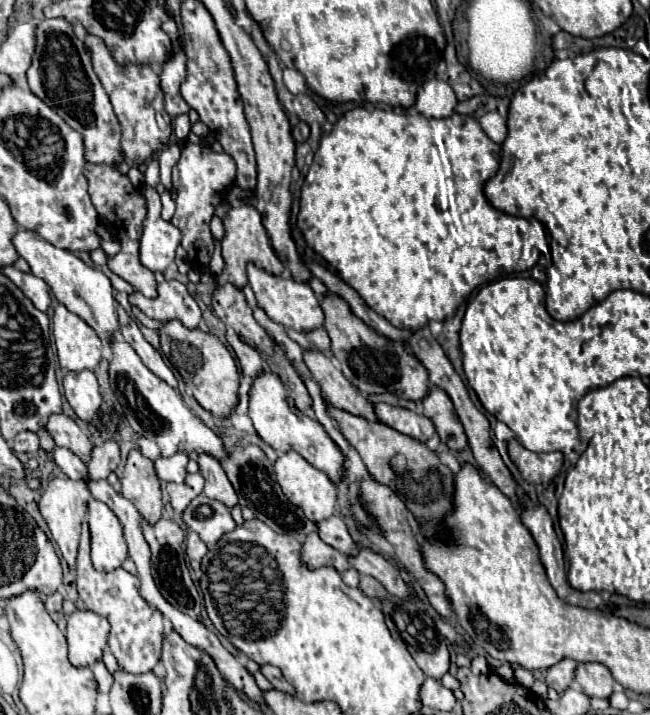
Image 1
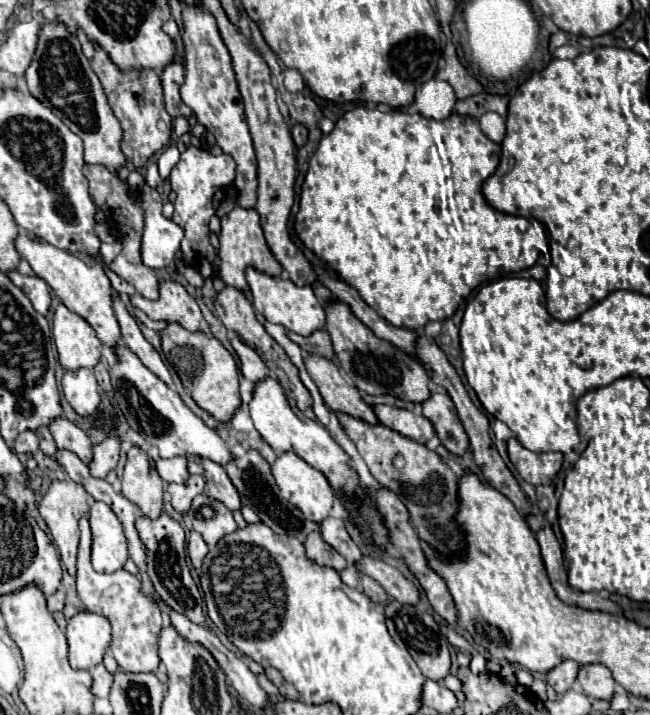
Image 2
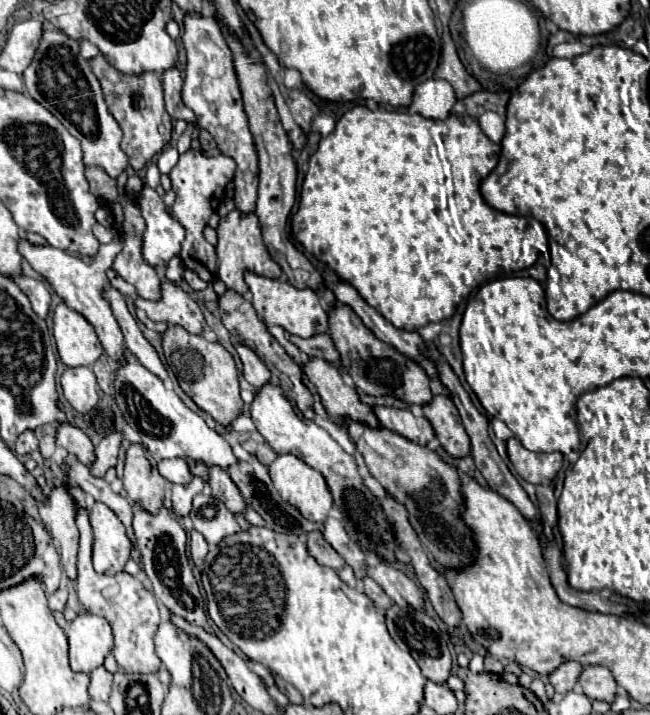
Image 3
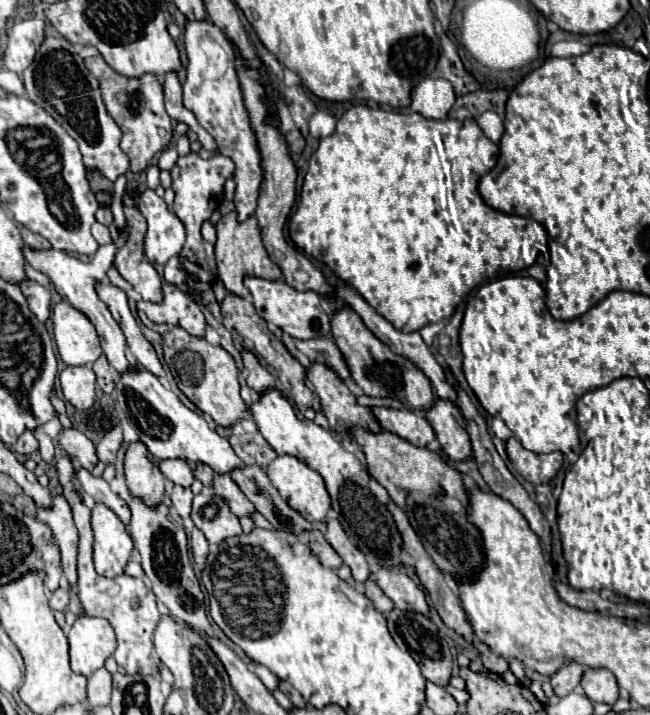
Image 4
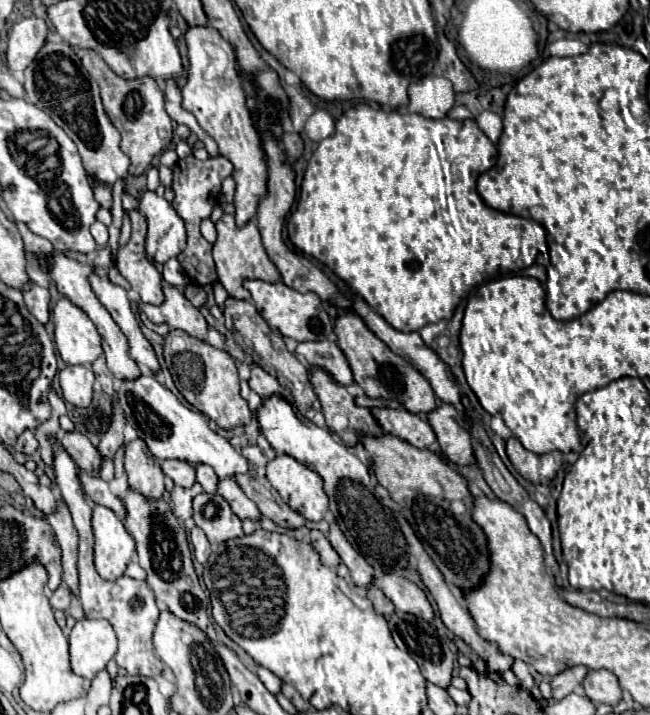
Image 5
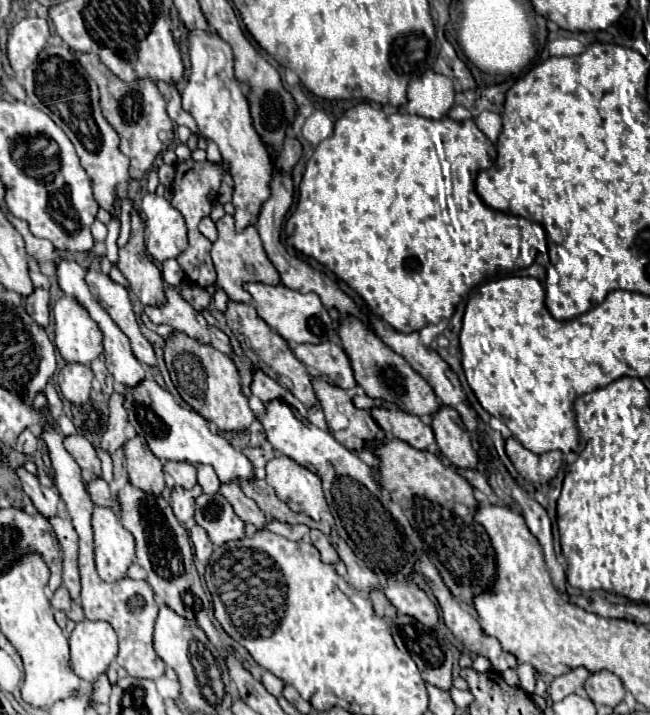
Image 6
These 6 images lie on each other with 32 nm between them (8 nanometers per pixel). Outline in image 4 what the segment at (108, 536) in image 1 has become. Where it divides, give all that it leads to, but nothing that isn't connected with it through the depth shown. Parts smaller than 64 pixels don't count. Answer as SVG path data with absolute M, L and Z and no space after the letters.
M96 504L92 508L92 530L94 530L94 566L100 576L116 578L124 572L128 560L134 552L134 540L126 532L126 526L120 522L120 518L106 508L104 504Z

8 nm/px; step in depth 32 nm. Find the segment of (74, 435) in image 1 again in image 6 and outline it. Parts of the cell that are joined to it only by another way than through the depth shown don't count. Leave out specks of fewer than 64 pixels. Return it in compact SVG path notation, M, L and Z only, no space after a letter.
M80 434L66 436L64 446L84 472L94 472L100 478L100 458L96 456L94 446L84 436L80 436Z

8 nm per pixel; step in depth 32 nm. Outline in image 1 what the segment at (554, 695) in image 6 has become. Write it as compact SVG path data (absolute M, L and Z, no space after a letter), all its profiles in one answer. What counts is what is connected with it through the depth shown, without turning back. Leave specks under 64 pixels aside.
M566 658L566 660L554 664L552 668L546 670L546 674L544 674L546 676L546 684L552 686L558 692L564 692L574 680L574 670L576 670L576 662Z

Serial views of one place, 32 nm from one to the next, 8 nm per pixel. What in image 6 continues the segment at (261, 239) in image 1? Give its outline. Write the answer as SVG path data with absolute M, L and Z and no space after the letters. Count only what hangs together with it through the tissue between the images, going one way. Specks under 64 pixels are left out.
M226 214L224 218L220 218L216 222L216 226L218 226L218 238L212 244L210 256L212 256L212 262L214 262L218 278L216 278L214 284L207 288L209 294L214 296L216 290L224 290L230 300L249 303L252 297L246 296L246 290L244 290L246 282L262 282L262 284L272 284L272 286L280 284L280 276L278 276L276 268L272 266L272 262L268 260L268 256L266 256L266 252L262 248L260 236L258 236L258 232L256 232L254 226L248 226L246 230L242 230L238 234L234 230L234 218L230 214Z

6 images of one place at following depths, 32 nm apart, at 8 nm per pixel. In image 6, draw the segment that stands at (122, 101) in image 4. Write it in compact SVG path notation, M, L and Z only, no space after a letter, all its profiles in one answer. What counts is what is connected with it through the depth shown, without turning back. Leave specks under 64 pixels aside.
M88 56L88 60L80 60L80 64L100 88L100 108L108 124L120 136L120 152L130 158L130 178L140 180L152 168L156 156L174 142L174 124L166 114L166 102L162 94L148 78L130 84L122 82L112 72L108 72L98 56Z

